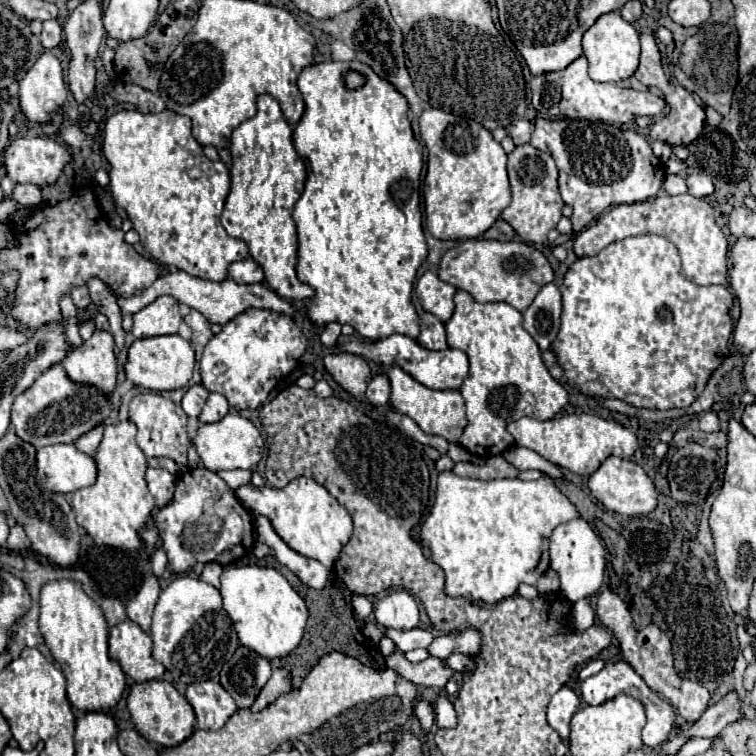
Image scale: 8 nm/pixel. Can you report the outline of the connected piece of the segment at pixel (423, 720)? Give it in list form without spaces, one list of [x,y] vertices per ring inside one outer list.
[[[418,699],[416,707],[414,707],[414,715],[418,717],[424,733],[428,733],[436,721],[436,711],[434,711],[434,705],[430,701],[424,701],[424,699]]]

